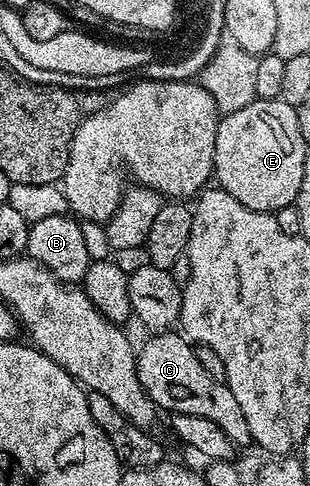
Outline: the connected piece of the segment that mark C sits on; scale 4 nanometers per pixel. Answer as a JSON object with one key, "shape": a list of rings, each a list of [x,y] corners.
{"shape":[[[160,331],[149,337],[152,338],[144,346],[139,346],[136,370],[146,395],[150,395],[157,410],[168,409],[169,414],[198,415],[202,419],[210,419],[210,423],[218,423],[218,427],[226,431],[233,446],[251,446],[250,423],[246,423],[246,415],[242,415],[242,406],[225,382],[213,379],[202,363],[198,363],[193,342],[176,331]]]}

